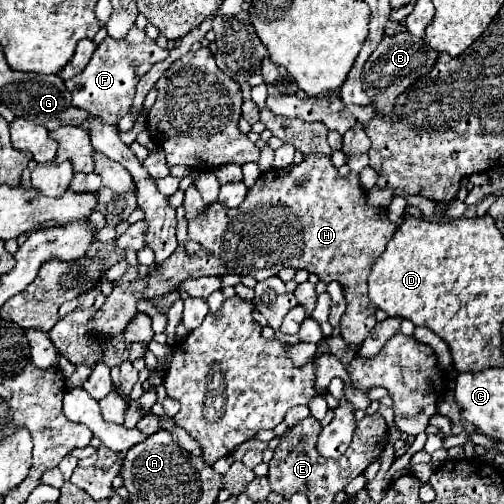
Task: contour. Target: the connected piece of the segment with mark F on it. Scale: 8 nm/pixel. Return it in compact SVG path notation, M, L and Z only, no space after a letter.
M136 26L122 40L104 38L94 50L88 66L74 78L66 80L66 88L72 94L72 102L78 108L84 108L88 114L100 116L106 124L118 124L118 120L130 110L138 80L160 60L168 56L168 50L160 48L154 40L146 36L144 30Z

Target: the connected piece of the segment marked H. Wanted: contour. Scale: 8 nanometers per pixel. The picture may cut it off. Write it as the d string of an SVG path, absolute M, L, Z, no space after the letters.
M310 154L290 168L272 168L264 172L238 208L226 208L218 202L208 206L204 214L188 224L188 240L198 242L200 250L188 254L184 244L180 244L168 260L150 268L148 284L142 280L130 284L116 282L112 294L90 318L86 328L92 342L108 340L122 332L134 316L138 298L174 292L186 278L250 274L256 280L266 280L282 268L306 268L318 274L322 282L336 280L344 286L346 312L340 320L340 336L356 350L376 326L376 308L366 296L366 280L394 232L396 224L390 222L388 212L366 204L358 174L340 176L328 156Z

